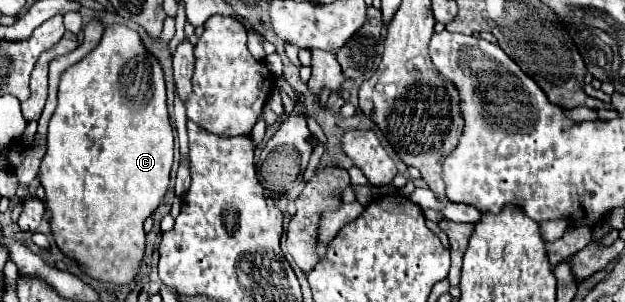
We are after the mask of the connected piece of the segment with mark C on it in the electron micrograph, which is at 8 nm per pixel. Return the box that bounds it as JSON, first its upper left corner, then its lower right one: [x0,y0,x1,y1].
[41,25,173,285]

